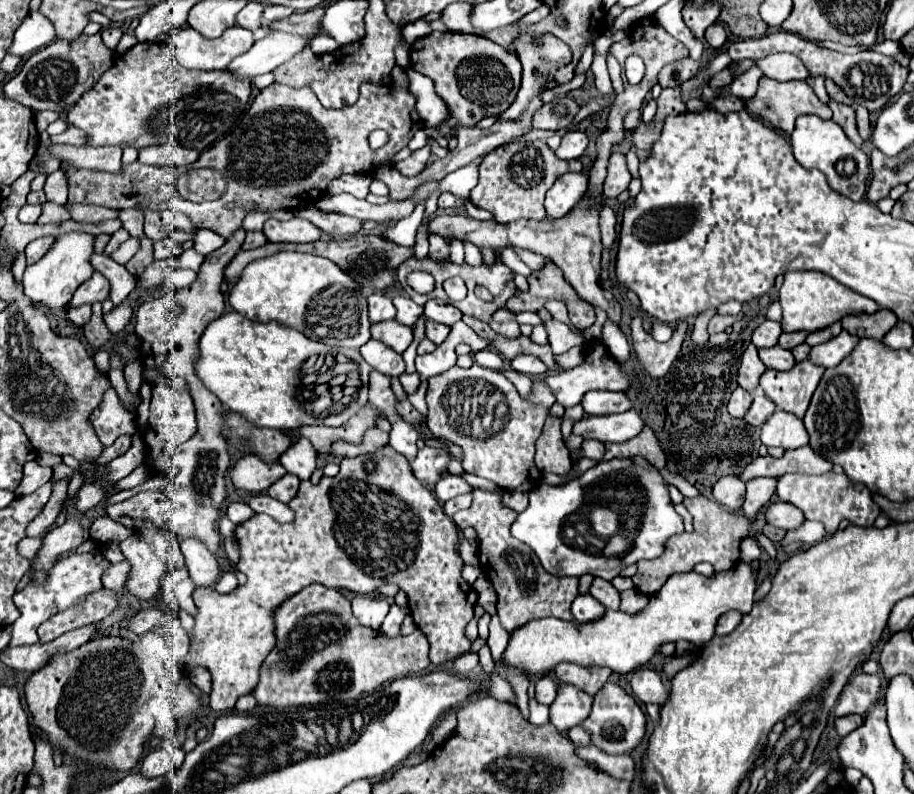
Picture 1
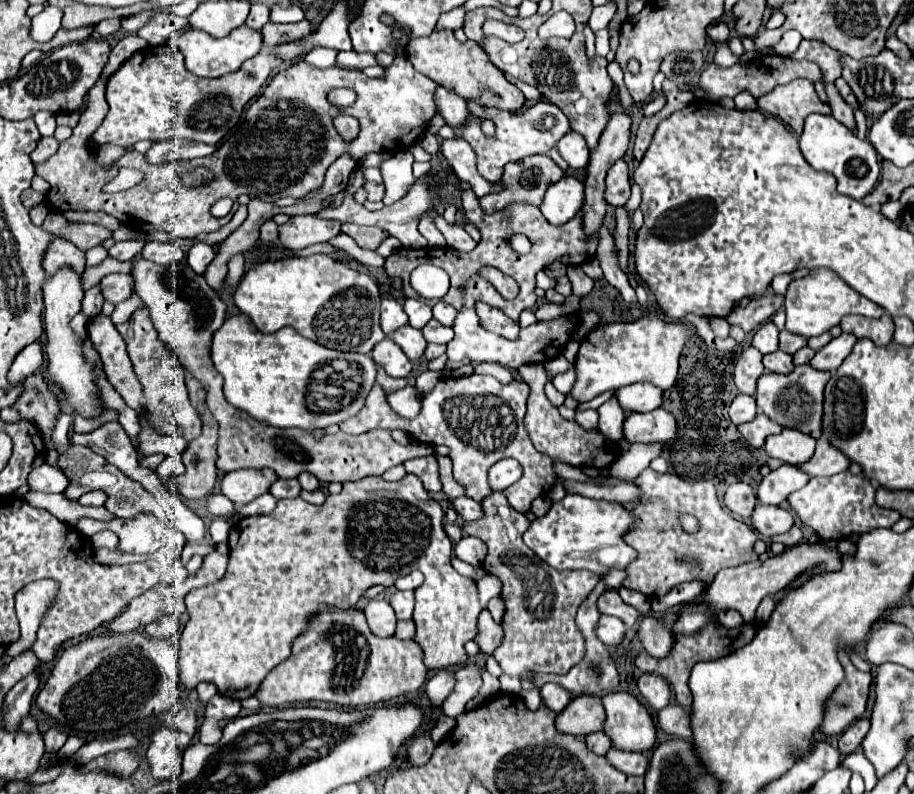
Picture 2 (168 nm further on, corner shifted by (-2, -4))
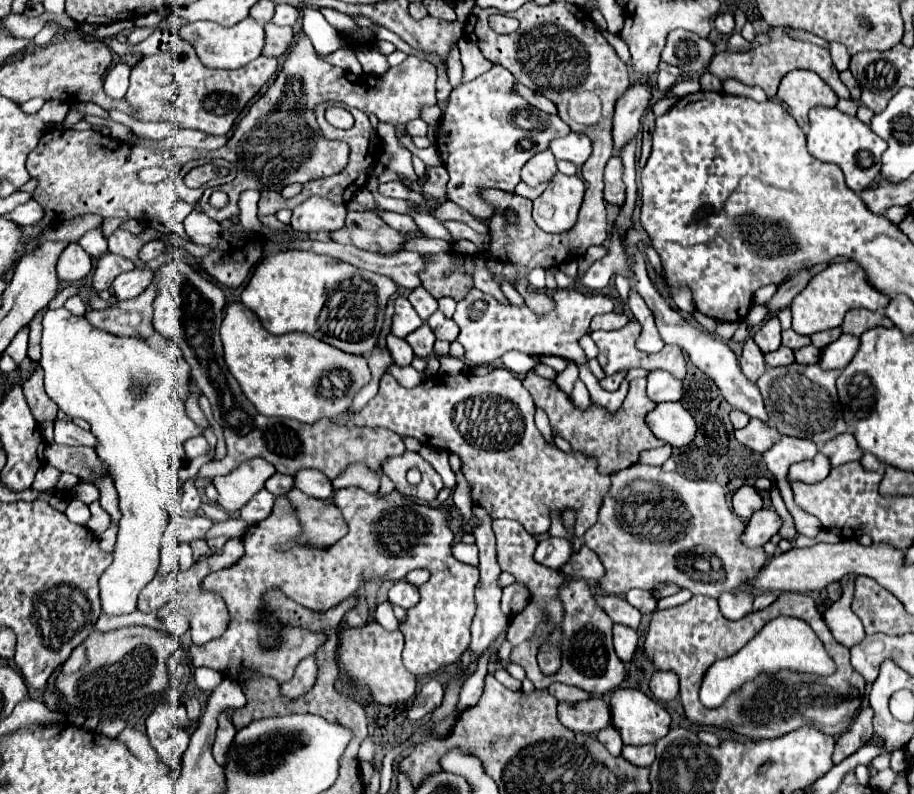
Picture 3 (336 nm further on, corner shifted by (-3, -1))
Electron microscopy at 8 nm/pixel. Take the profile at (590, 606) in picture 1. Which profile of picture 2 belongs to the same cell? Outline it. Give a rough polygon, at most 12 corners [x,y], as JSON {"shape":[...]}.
{"shape":[[601,616],[597,634],[605,646],[619,646],[625,624],[619,618]]}

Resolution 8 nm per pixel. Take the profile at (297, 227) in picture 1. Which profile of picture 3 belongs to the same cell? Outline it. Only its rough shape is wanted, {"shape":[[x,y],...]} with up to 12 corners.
{"shape":[[310,197],[292,215],[298,233],[338,231],[346,205]]}

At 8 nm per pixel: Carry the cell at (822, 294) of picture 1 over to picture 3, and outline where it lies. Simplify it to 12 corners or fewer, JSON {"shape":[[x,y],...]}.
{"shape":[[850,261],[832,263],[790,305],[800,335],[840,327],[888,297]]}

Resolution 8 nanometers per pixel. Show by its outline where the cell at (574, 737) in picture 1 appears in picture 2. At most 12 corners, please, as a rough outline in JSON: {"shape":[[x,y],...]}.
{"shape":[[605,732],[589,734],[587,748],[599,756],[609,752],[611,738]]}

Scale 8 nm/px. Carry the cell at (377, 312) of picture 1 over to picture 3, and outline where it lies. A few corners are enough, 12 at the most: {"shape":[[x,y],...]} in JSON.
{"shape":[[406,297],[394,301],[392,333],[406,337],[424,321]]}

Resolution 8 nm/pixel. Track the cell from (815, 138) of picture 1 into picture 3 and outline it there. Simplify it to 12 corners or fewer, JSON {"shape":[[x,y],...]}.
{"shape":[[838,109],[810,111],[808,153],[860,193],[886,143]]}

